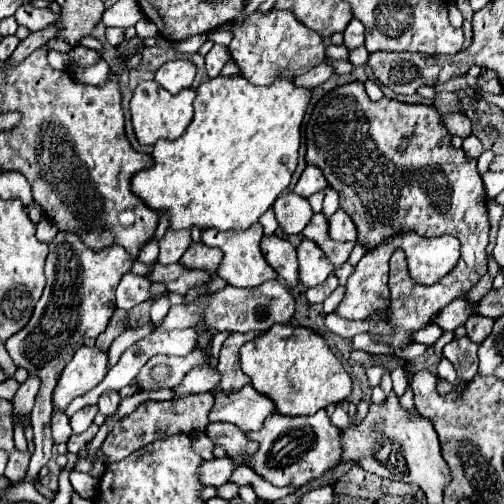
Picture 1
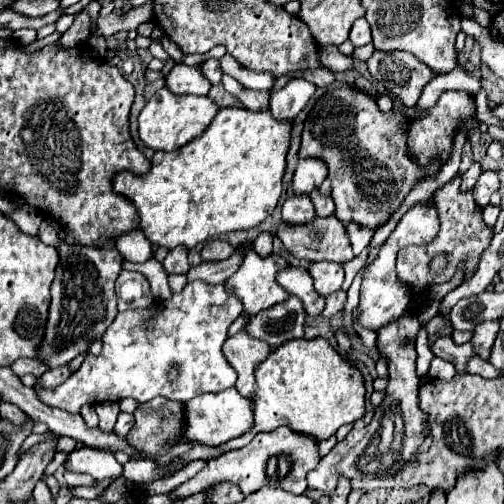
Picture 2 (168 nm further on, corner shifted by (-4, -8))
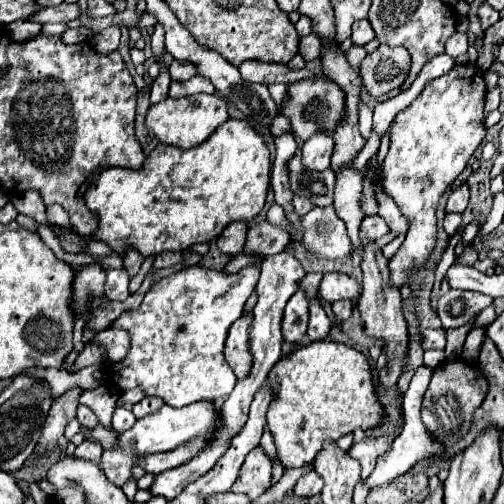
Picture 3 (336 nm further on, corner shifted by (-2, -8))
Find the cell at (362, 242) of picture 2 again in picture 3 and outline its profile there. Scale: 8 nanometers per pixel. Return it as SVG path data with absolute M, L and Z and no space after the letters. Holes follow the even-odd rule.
M378 214L364 218L364 236L368 236L370 240L378 240L380 236L384 236L388 232L390 232L390 226Z

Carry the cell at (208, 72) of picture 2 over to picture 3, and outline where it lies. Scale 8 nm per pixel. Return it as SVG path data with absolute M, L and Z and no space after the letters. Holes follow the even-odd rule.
M180 60L172 62L172 66L170 66L170 78L172 80L190 80L192 76L196 76L196 68L192 68L192 64L180 62Z

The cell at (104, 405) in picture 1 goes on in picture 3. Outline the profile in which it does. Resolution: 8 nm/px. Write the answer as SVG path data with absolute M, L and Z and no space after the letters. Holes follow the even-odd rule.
M116 408L116 410L114 410L112 426L116 428L116 432L124 432L124 430L128 430L134 422L136 422L136 418L134 418L134 414L132 414L130 410L126 410L126 408Z

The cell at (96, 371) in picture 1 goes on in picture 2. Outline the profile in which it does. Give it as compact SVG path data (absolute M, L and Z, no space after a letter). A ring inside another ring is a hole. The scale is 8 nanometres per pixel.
M186 284L172 300L154 302L154 308L146 308L146 312L120 312L114 324L104 332L104 348L98 356L88 354L80 370L56 390L40 390L36 384L34 389L45 404L73 414L79 413L88 402L118 402L122 398L148 402L156 396L188 402L198 394L226 390L234 386L236 372L230 368L220 348L230 324L240 314L242 302L230 296L222 284ZM172 364L180 366L180 376L174 384L166 378Z

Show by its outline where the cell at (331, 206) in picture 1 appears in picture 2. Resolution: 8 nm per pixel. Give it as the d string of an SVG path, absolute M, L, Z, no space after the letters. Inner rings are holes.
M314 190L310 194L310 198L312 198L314 206L316 206L316 214L318 216L326 218L326 216L332 216L336 212L336 204L334 204L334 200L330 196L322 196L318 190Z

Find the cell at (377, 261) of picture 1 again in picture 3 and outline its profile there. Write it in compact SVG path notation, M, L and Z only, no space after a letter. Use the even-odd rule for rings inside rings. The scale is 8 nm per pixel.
M456 64L448 74L426 82L420 96L408 108L398 112L390 126L390 148L388 148L384 166L382 166L382 172L384 172L382 184L384 184L384 190L394 198L394 202L398 204L402 214L410 220L406 240L400 246L398 254L394 254L394 258L390 260L392 284L396 284L396 286L406 284L414 276L414 272L428 262L428 258L434 250L438 200L444 194L444 190L452 184L452 180L456 180L456 176L466 168L470 156L474 154L474 150L482 144L482 140L486 136L484 102L486 102L486 82L484 82L484 74L482 74L480 66Z

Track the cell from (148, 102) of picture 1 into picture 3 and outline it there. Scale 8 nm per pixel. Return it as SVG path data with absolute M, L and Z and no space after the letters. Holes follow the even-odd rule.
M196 94L196 96L188 96L188 98L166 98L158 104L152 104L146 116L146 126L150 132L154 132L154 136L170 146L176 148L192 148L202 144L204 140L208 140L212 136L212 132L224 124L224 120L228 120L228 108L226 108L226 100L222 96L216 94Z

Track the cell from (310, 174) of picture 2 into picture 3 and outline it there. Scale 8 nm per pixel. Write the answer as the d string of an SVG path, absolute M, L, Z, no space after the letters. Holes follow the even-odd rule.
M316 132L302 144L302 160L308 170L322 172L332 156L332 138L326 132Z

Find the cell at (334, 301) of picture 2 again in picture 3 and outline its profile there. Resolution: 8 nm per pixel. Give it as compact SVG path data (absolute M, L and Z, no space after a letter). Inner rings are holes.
M338 300L336 304L332 304L332 312L336 314L336 318L340 320L340 322L344 322L344 320L348 320L350 316L352 316L352 302L348 302L348 300Z

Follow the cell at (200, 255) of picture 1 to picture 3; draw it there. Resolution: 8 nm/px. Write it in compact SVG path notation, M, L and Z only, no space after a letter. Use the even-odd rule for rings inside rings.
M236 220L224 228L224 232L216 240L216 246L220 248L222 254L230 254L230 256L240 254L246 242L246 232L248 232L248 224L244 220Z

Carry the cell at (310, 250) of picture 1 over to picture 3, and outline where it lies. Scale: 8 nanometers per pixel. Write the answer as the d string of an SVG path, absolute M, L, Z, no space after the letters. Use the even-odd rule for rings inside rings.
M328 272L328 274L324 274L324 280L320 284L320 294L328 302L358 300L362 294L362 286L356 282L356 278L352 278L348 274Z

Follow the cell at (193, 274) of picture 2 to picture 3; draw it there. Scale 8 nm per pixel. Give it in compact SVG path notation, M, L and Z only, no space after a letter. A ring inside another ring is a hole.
M264 220L264 222L260 222L248 230L244 254L252 254L252 252L258 252L262 256L278 254L278 252L286 250L288 242L290 242L290 236L284 228L272 226Z

